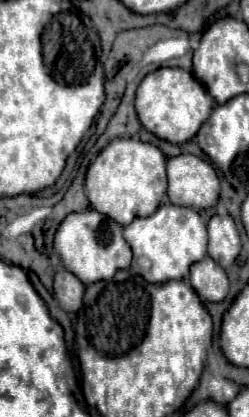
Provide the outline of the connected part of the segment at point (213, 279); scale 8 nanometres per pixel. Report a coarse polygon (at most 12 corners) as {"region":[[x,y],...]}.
{"region":[[210,257],[190,267],[202,301],[228,295],[226,271]]}

